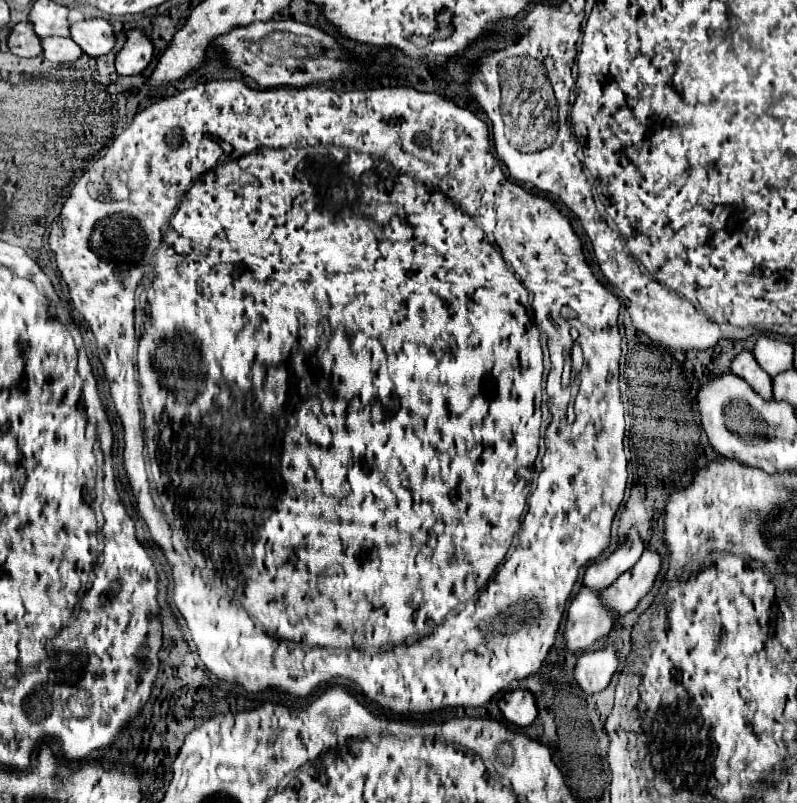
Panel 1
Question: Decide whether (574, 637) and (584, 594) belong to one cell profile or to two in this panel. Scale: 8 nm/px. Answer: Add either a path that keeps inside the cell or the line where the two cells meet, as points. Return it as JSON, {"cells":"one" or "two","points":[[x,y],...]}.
{"cells":"one","points":[[583,616]]}

